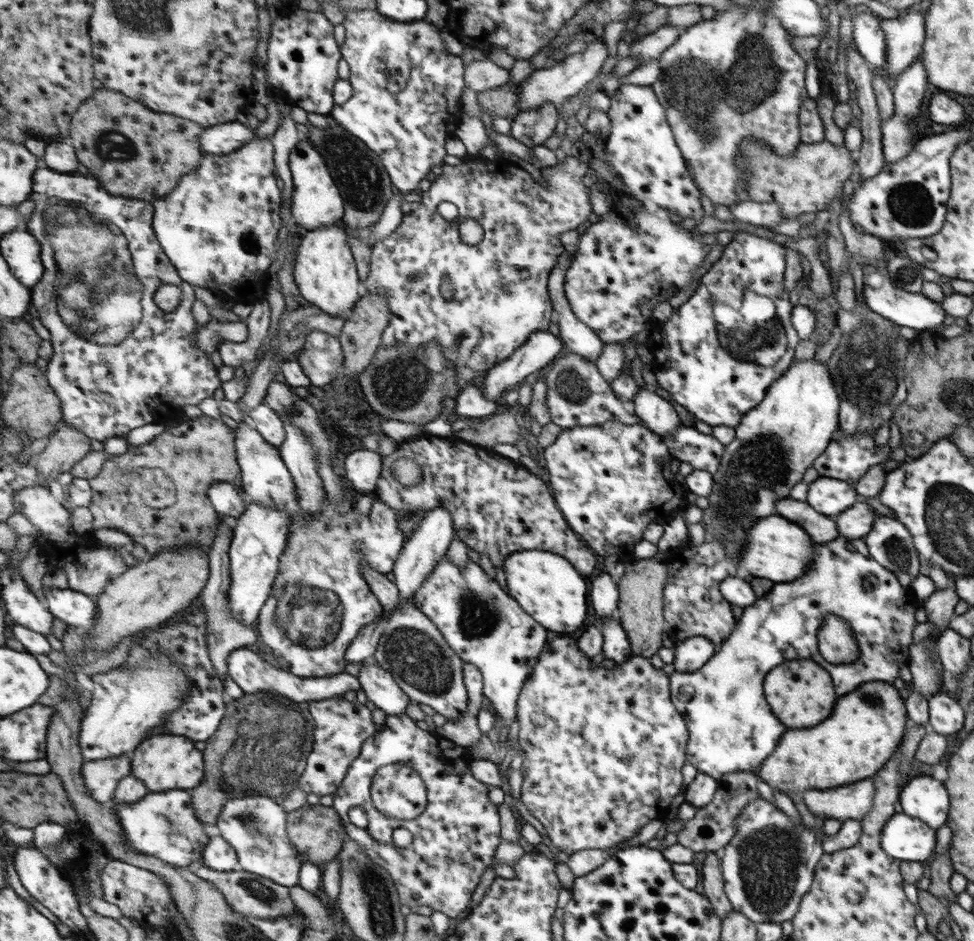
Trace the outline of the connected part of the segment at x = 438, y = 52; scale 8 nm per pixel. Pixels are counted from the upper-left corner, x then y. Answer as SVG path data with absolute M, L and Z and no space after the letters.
M348 9L346 13L346 19L344 19L343 26L346 28L346 41L342 45L344 54L344 61L349 63L350 69L350 84L353 88L353 95L350 100L344 104L336 105L336 108L332 112L332 116L340 122L346 130L350 130L350 134L359 138L370 150L380 156L386 172L388 172L392 184L400 190L400 193L410 193L414 191L414 188L426 178L426 174L430 172L430 168L434 164L445 164L442 162L442 158L446 156L444 152L444 140L448 136L453 136L455 129L460 123L458 120L458 113L462 112L462 92L464 92L464 66L462 66L462 60L460 56L454 58L450 52L444 46L444 40L440 36L440 28L434 26L433 23L429 23L424 19L410 22L398 22L392 18L386 18L381 14L381 11L369 10L369 9Z

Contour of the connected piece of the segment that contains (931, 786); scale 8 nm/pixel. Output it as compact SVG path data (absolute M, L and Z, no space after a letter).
M925 775L914 777L902 787L899 791L899 801L902 805L903 814L909 815L911 818L918 818L926 825L938 830L940 826L944 826L946 816L948 816L948 792L944 788L942 782L934 780L936 775Z

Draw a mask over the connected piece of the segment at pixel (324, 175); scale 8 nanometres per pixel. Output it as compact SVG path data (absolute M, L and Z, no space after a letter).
M302 137L298 141L298 146L292 151L292 170L295 178L294 209L292 209L293 220L300 226L304 226L307 231L317 230L322 226L336 226L338 221L344 221L346 213L346 202L342 195L342 189L332 176L332 170L326 162L322 152L312 143L312 139Z

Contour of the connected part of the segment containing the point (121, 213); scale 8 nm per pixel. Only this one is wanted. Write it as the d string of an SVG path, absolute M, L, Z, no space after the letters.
M43 165L34 178L34 193L30 200L37 204L29 222L28 231L40 240L43 246L43 260L47 269L46 275L40 285L35 286L33 298L35 308L39 313L41 322L47 327L52 335L54 354L49 361L47 372L50 384L61 395L62 404L65 406L64 421L68 422L94 440L102 443L106 439L128 435L137 428L149 424L177 423L184 414L186 405L202 404L206 398L212 398L223 384L220 380L218 366L212 362L210 354L199 347L197 335L199 324L194 314L194 304L198 300L196 288L191 282L182 279L178 268L171 262L169 254L166 254L155 230L155 204L142 198L125 197L114 195L104 183L95 176L59 173L52 168Z

